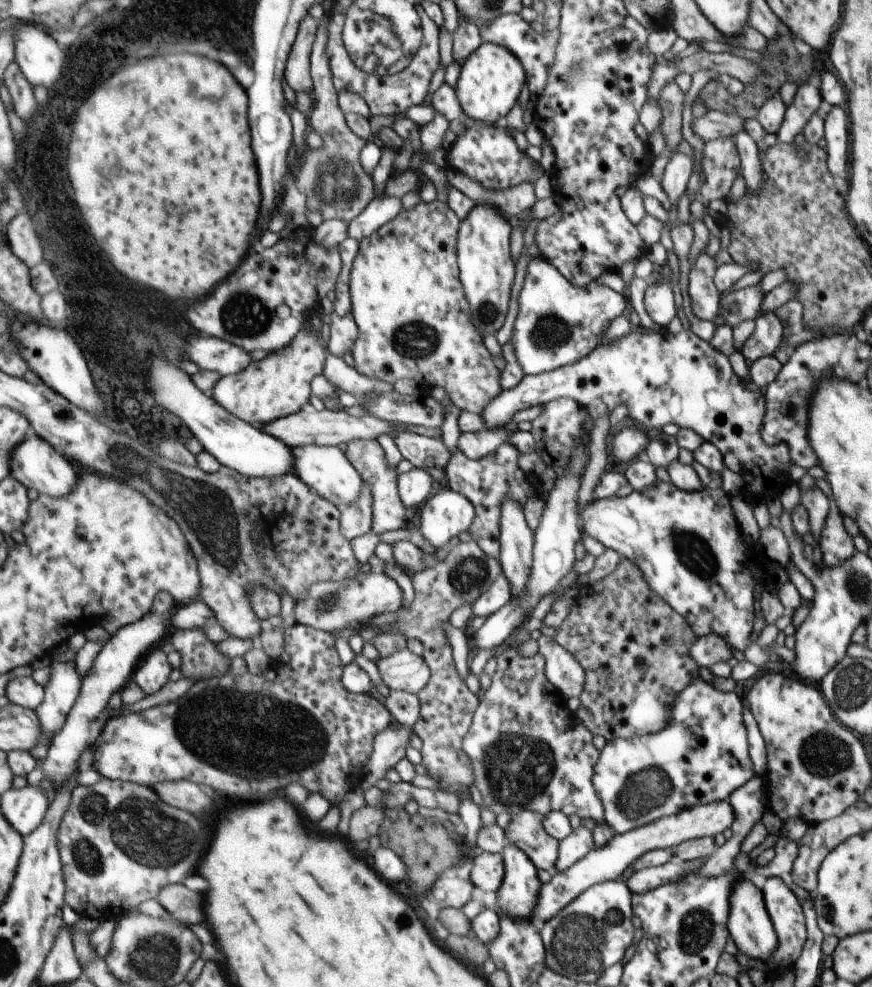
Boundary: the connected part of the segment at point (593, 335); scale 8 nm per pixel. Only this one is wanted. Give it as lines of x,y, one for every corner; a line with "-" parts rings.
542,257
531,258
525,270
525,278
516,299
518,311
509,339
513,346
513,354
515,354
524,375
537,375
581,360
589,352
594,351
595,346
603,338
603,332
619,317
619,314
624,314
625,300
623,300
623,296
619,296
611,288
596,282
589,282
587,286
574,286

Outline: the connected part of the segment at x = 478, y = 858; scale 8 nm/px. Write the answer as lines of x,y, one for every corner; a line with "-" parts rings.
482,851
471,856
470,882
484,893
497,892
502,885
505,868
500,854

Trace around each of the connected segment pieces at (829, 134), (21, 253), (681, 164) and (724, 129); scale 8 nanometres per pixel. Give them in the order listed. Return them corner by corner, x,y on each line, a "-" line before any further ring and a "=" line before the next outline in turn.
833,106
823,118
823,139
825,140
826,168
834,176
847,178
849,150
847,150
847,116
841,108
=
29,212
15,216
15,220
7,224
6,236
13,253
21,258
30,270
44,262
43,246
=
681,152
673,153
671,158
669,158
669,162
665,164
659,185
665,196
667,196
669,205
677,203
679,196
686,190
692,165
693,158
=
707,110
701,118
691,122
691,130
703,142
720,137
732,138
733,134
743,132
743,119
735,114

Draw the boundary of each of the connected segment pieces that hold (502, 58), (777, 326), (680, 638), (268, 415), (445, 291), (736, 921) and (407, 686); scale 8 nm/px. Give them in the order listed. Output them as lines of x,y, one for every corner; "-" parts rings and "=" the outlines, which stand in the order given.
482,43
459,65
459,76
453,92
462,114
483,124
493,124
509,112
525,82
522,64
507,48
497,44
=
773,312
755,314
754,329
751,336
745,340
741,347
740,354
745,362
753,362
757,358
773,356
777,350
783,330
781,322
774,316
=
620,559
616,569
611,572
605,578
594,582
591,586
588,586
589,594
583,596
580,600
576,600
571,606
569,618
563,620
560,629
555,632
554,640
557,644
561,644
567,649
567,653
571,655
579,664
581,671
583,672
583,689
579,694
579,706
574,712
575,717
582,722
587,730
593,735
601,736
605,741
614,740
617,738
631,738
631,736
644,736
645,734
653,734
653,732
659,732
661,728
665,727
667,720
669,720
669,708
675,700
675,696
678,696
679,692
683,691
683,688
687,687
687,684
691,683
691,680
700,677
699,667
695,665
692,660
689,660
689,652
691,644
695,643
696,636
694,632
691,632
690,624
683,616
679,616
677,612
667,605
665,600
661,600
657,594
653,594
647,584
643,582
643,576
639,572
639,568
635,564
631,564
629,560
=
307,320
294,343
269,353
258,362
251,362
249,368
239,374
222,377
213,388
215,400
223,408
231,410
235,418
261,429
265,424
297,414
308,407
312,395
311,382
315,376
323,375
325,362
330,354
327,346
328,335
321,336
321,332
313,332
309,328
313,326
=
437,199
428,204
420,201
413,208
402,209
393,220
358,241
350,283
357,328
352,356
356,372
366,378
377,378
391,385
401,378
409,378
423,391
437,386
445,390
460,412
481,415
483,408
502,390
499,372
481,344
481,334
471,322
470,308
463,296
462,284
459,284
458,264
455,264
457,226
461,226
461,222
447,204
=
739,873
737,882
731,890
729,909
727,932
739,954
751,960
757,960
757,962
769,960
774,955
775,948
778,947
778,938
769,913
766,911
765,897
759,888
755,888
747,878
742,877
=
401,648
389,656
375,660
379,678
389,691
412,693
422,691
430,681
426,662
407,648

